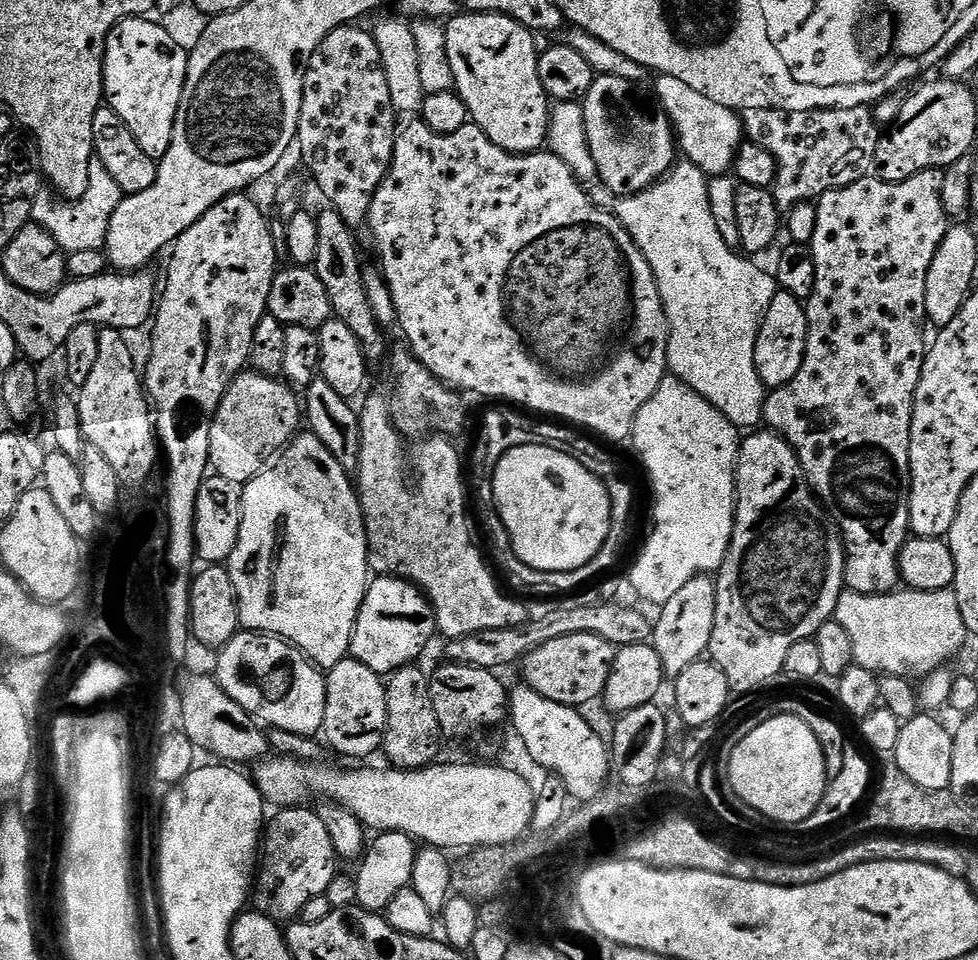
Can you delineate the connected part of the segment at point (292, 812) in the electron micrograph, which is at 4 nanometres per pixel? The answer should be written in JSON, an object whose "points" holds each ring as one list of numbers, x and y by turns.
{"points":[[308,806,280,808,277,816,267,821,262,832,262,851,258,856,258,871,254,876,254,908,277,922,295,921,310,898,325,895,332,877,338,872,338,857,330,842,330,834,326,834,326,822,322,822,319,811,312,809,311,812,310,809]]}

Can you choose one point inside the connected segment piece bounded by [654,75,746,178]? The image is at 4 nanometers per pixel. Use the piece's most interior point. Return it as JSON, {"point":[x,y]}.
{"point":[711,135]}

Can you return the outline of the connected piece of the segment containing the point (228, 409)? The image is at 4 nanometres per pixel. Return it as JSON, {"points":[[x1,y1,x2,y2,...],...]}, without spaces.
{"points":[[245,370,234,378,214,414,208,455,211,471,243,486,269,467,273,457,287,449,301,428,301,397,283,379]]}

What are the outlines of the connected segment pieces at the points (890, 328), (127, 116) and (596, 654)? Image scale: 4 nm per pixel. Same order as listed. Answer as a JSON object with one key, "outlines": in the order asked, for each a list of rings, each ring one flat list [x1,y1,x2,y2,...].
{"outlines":[[[938,168,930,170,922,170,918,174,914,174,910,178,906,178,902,182,886,182,880,179,879,175,869,174,863,180,854,182,845,188,835,188,830,190,825,196,821,196,815,201,816,213,818,214,818,226,814,226,814,238,811,242,812,257,814,258,814,290,812,297,806,301,806,322,808,323,808,333,806,334,806,354,802,362,802,370,798,370,798,374,790,382,786,382,781,388,771,389,767,393,764,401,764,418,763,423,767,425,771,431,779,434,787,444,793,448,798,454,802,470,806,474,808,484,812,487,812,491,816,493,816,499,828,509,833,517,839,518,839,530,844,538,844,587,847,591,857,592,858,594,886,594,887,592,897,591,898,585,901,583,900,578,900,551,902,546,910,538,910,490,912,489,912,475,910,474,910,422,912,421,912,411,914,410,914,394,918,390,918,382,922,378,922,366,926,355,926,340,924,344,924,324,926,325,926,274,930,274,930,262,934,262,934,254,938,254,938,246,942,246,942,242,946,238,950,227,950,221,946,210,942,206,942,178,943,171]],[[133,18,124,20,121,24,116,24,114,30,108,36,106,41,106,50,104,51,104,100,107,107,114,110,114,114,118,114,118,118,122,118,122,122,126,122,126,126,130,126,130,134,134,134,134,139,138,141,138,146,142,146,142,151,150,154,150,158,154,161,160,161,166,154,166,150,170,150,170,142,174,138,174,118,178,114,178,106,182,98,182,90,186,82,186,74,188,73,188,52,185,47,178,45,174,39,170,38,167,30,164,29,163,23,152,21,152,18]],[[566,634,566,638,554,638,554,642,546,642,546,646,538,646,538,650,524,657,522,680,538,690,542,698,550,698,550,702,581,706,591,700,599,701,616,653,617,649,606,638,598,638,598,634]]]}

